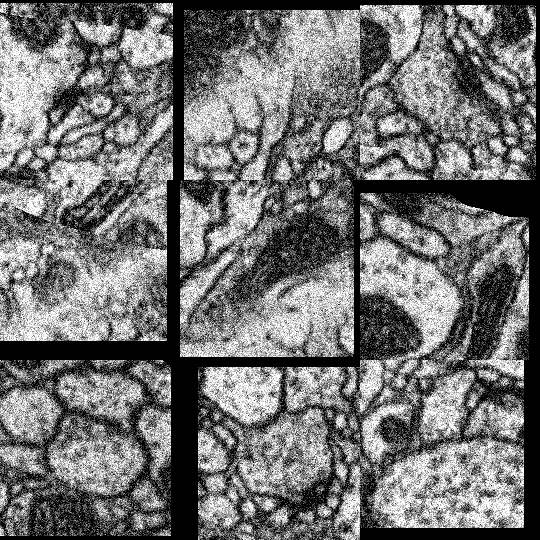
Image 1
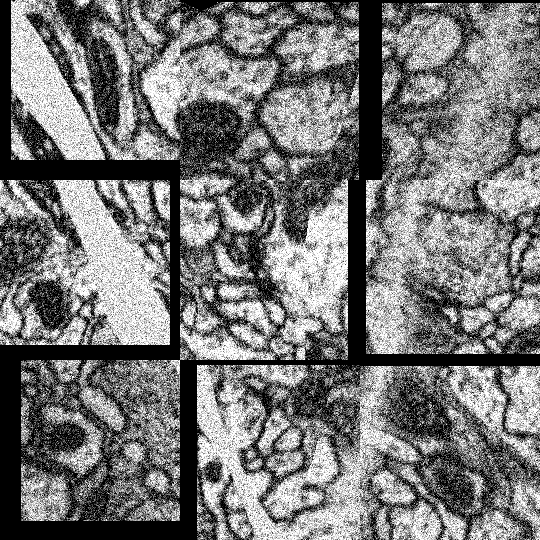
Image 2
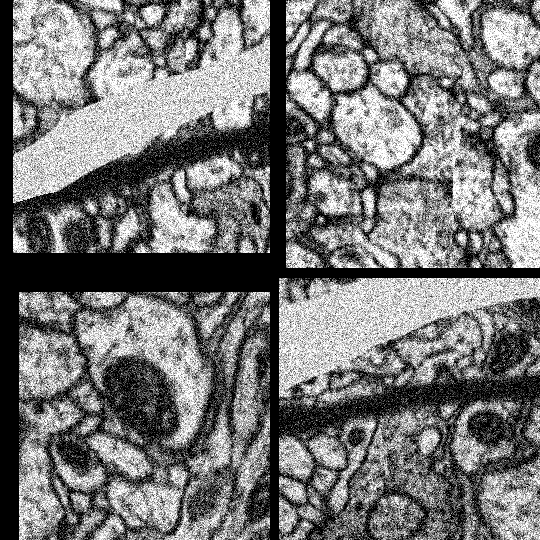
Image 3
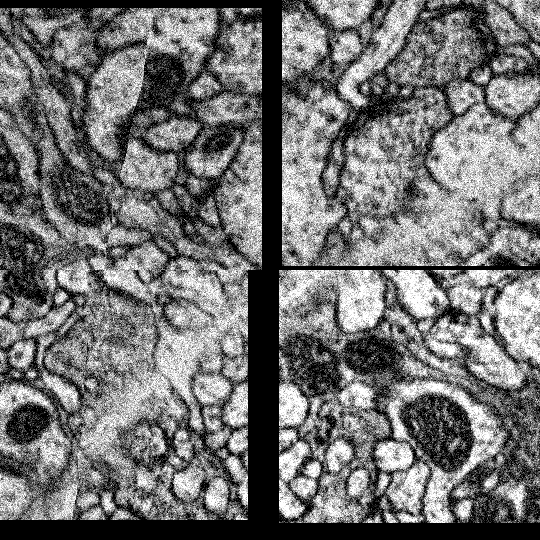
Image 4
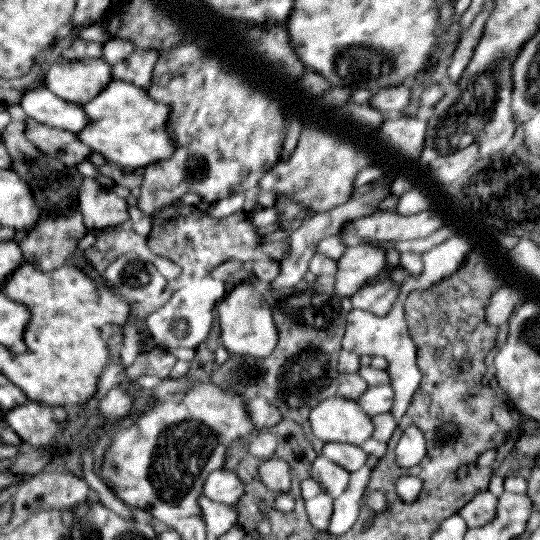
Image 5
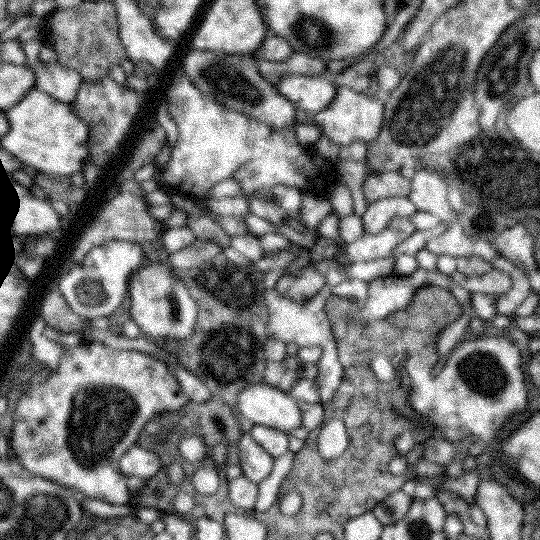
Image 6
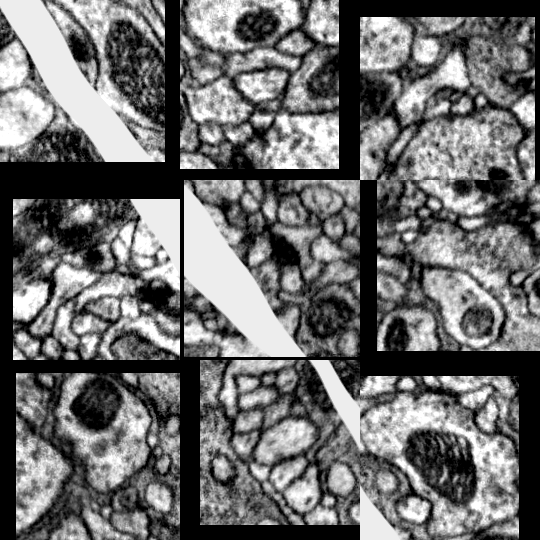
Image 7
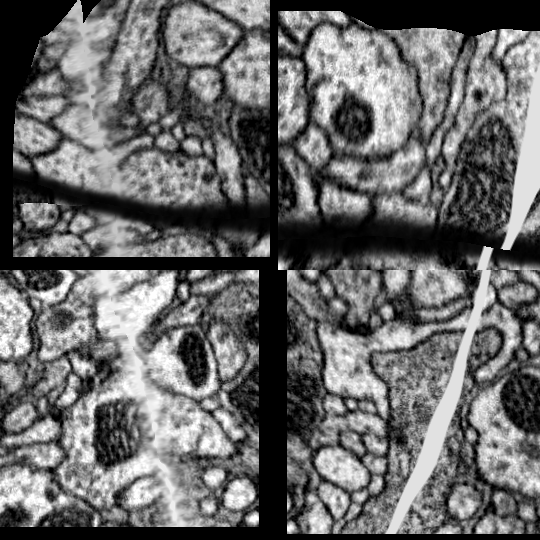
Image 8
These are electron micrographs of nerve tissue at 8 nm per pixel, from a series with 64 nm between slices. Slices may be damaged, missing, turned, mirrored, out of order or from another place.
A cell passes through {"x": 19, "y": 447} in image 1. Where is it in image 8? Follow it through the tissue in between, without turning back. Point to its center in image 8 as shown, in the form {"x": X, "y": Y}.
{"x": 203, "y": 84}

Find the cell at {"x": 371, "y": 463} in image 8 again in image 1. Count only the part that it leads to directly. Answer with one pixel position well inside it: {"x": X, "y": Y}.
{"x": 244, "y": 147}

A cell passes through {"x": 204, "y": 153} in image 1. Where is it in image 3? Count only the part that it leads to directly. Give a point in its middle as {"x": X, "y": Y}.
{"x": 294, "y": 491}

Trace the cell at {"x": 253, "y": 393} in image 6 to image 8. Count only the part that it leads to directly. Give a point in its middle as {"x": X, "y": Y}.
{"x": 341, "y": 468}

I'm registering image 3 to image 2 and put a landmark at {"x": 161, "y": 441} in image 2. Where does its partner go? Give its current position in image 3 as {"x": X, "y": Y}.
{"x": 406, "y": 431}

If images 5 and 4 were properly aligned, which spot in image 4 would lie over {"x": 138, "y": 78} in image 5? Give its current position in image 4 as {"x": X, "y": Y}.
{"x": 466, "y": 103}

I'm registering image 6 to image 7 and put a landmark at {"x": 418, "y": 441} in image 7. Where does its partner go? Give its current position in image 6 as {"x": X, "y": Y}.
{"x": 123, "y": 396}

